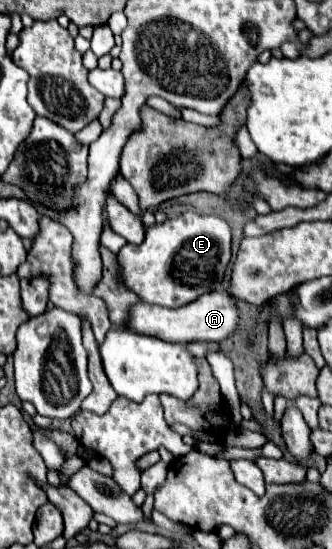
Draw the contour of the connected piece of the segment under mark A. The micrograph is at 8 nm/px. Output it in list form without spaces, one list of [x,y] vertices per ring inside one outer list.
[[[212,290],[210,294],[204,294],[202,298],[196,298],[196,302],[190,302],[182,308],[162,308],[138,302],[130,308],[126,324],[126,328],[130,328],[132,332],[178,344],[190,344],[196,340],[222,342],[236,330],[236,326],[238,326],[238,306],[226,290],[220,292]]]

